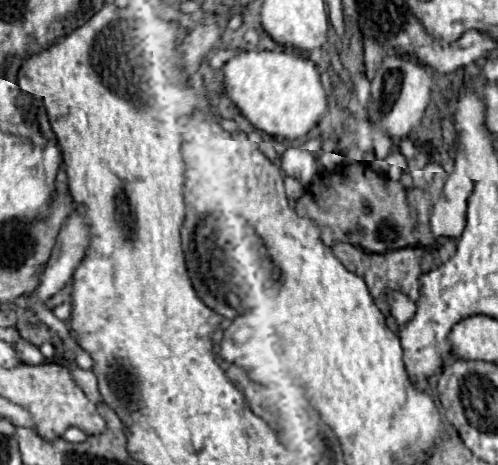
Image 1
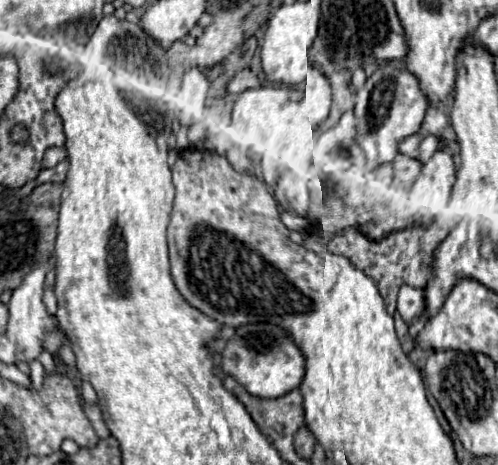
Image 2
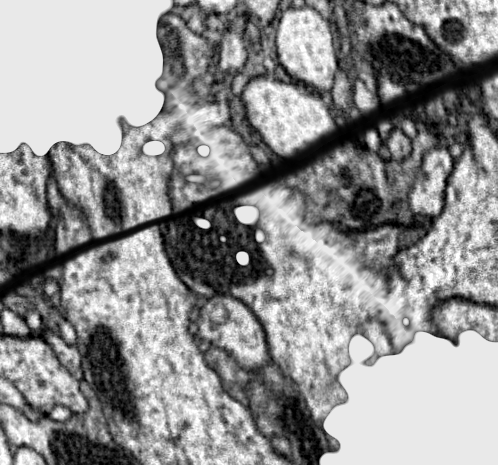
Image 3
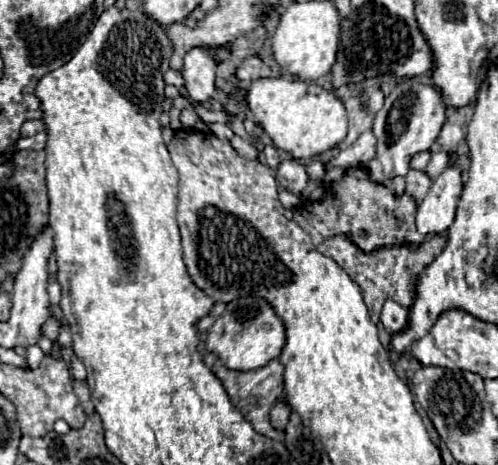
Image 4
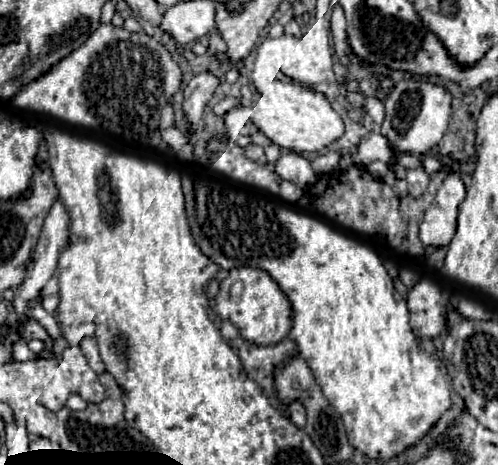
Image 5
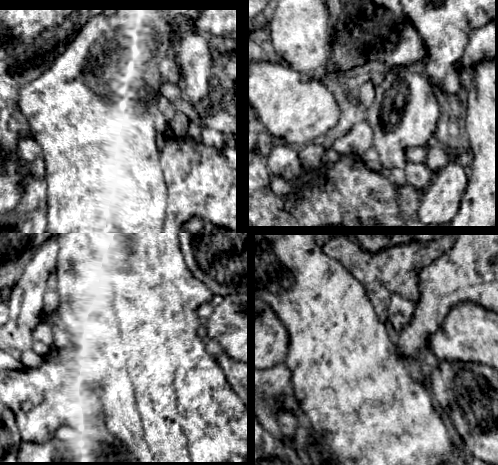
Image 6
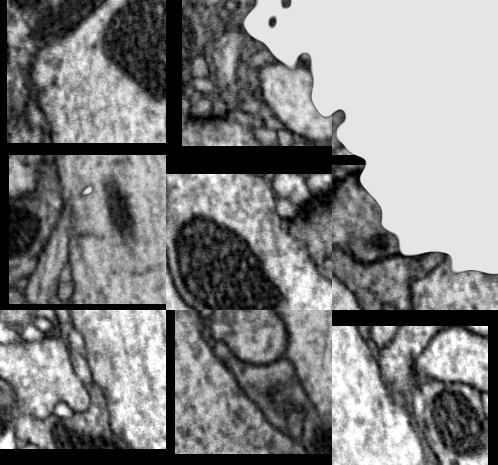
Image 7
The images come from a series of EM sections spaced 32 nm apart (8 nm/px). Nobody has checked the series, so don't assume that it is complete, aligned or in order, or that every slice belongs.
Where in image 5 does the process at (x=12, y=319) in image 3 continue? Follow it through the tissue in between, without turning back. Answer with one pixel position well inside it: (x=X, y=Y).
(x=21, y=352)

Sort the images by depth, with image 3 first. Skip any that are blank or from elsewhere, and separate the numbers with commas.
3, 1, 5, 7, 6, 4, 2

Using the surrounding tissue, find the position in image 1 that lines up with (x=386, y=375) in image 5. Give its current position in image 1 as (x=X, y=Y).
(x=383, y=405)

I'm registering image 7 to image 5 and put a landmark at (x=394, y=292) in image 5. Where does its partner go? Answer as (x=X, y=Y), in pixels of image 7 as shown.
(x=365, y=349)

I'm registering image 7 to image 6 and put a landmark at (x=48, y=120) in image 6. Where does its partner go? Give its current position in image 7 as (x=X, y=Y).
(x=61, y=90)

